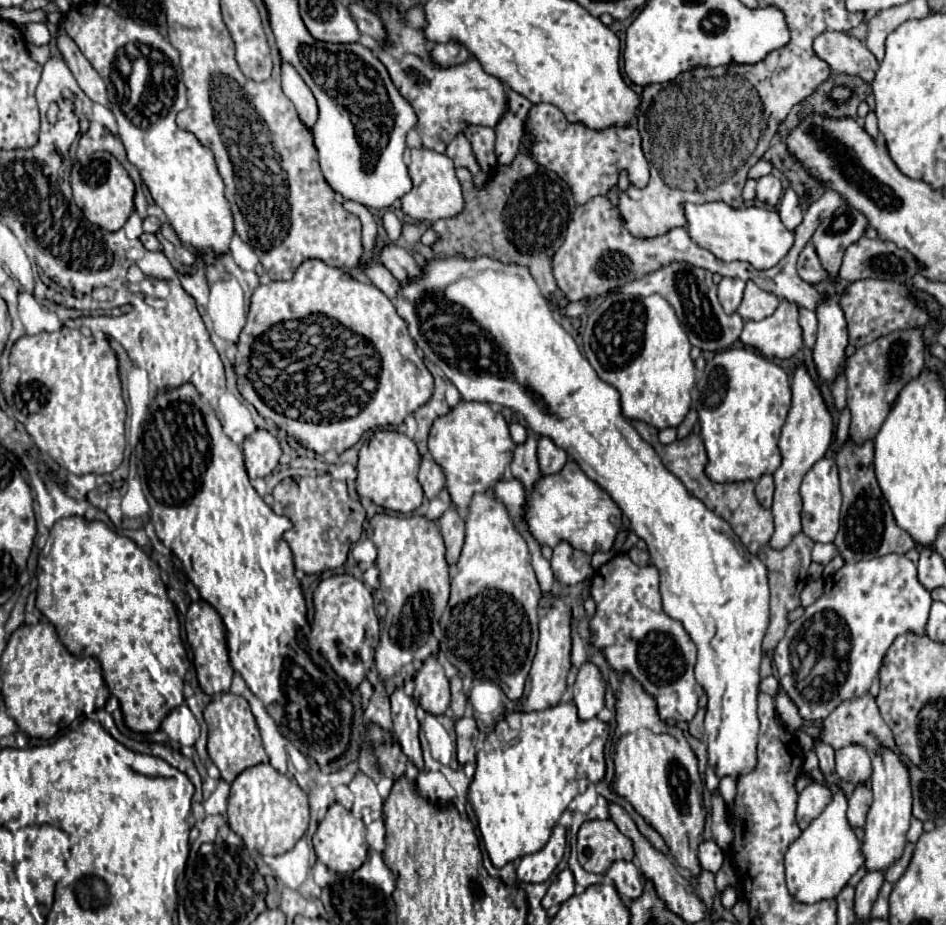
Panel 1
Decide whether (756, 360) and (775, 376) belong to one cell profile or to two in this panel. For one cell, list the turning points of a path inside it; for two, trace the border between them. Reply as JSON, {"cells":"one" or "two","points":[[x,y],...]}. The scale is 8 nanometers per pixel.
{"cells":"one","points":[[768,365]]}

